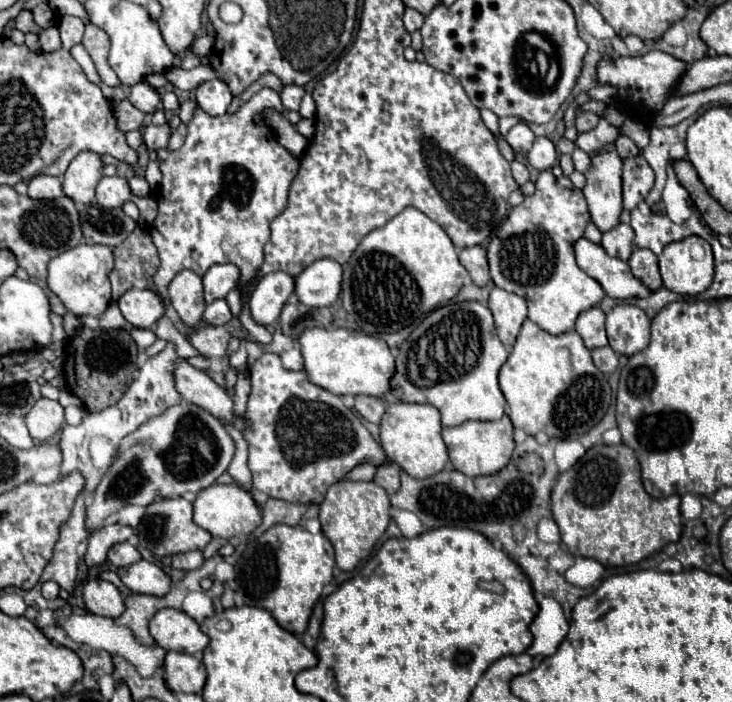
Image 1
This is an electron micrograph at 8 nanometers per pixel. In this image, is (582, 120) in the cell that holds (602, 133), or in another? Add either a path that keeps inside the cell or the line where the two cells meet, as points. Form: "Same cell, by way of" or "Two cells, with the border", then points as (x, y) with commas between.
Two cells, with the border (579, 134), (587, 133), (588, 131), (594, 129), (594, 127), (598, 125), (598, 123), (600, 122), (601, 118)

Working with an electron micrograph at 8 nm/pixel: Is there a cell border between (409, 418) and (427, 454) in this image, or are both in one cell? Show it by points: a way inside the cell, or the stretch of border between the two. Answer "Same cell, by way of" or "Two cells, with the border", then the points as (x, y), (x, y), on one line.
Same cell, by way of (414, 438)

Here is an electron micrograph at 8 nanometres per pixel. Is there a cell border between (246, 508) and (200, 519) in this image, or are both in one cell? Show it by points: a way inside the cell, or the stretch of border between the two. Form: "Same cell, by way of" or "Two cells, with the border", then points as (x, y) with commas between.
Same cell, by way of (205, 509)

